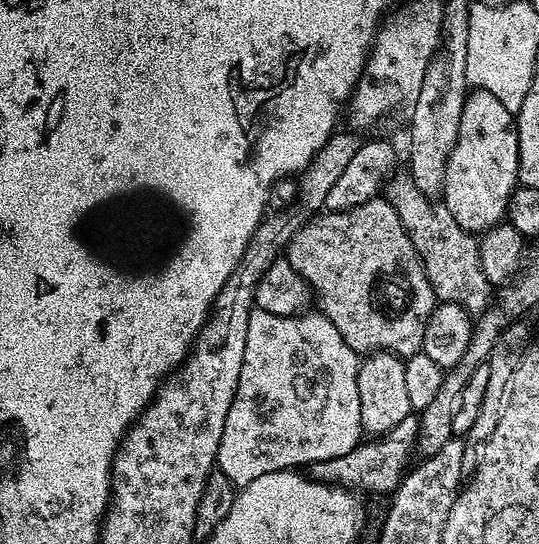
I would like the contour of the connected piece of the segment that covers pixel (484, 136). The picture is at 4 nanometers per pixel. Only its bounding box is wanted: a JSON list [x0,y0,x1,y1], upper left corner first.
[442,88,520,234]

